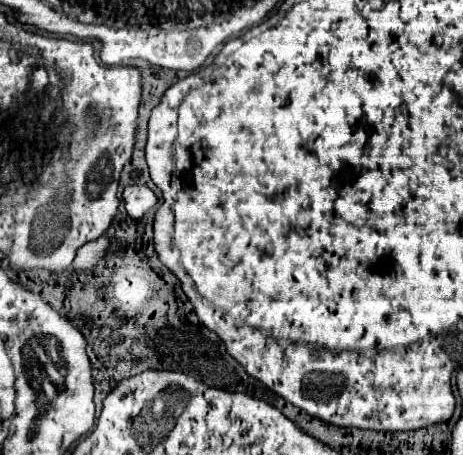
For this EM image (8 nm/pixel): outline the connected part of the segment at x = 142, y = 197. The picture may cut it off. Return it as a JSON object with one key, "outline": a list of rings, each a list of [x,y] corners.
{"outline":[[[130,185],[124,189],[122,193],[124,197],[124,207],[126,207],[126,213],[132,217],[132,219],[142,219],[144,213],[156,205],[156,195],[152,189],[148,189],[146,185]]]}

